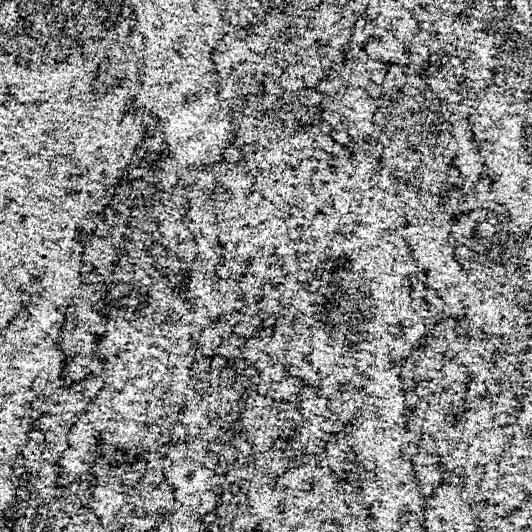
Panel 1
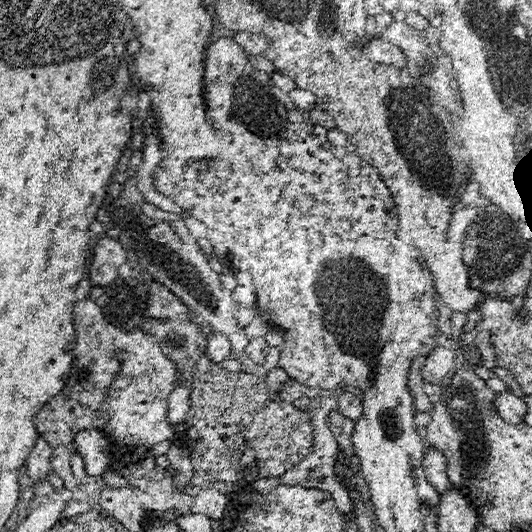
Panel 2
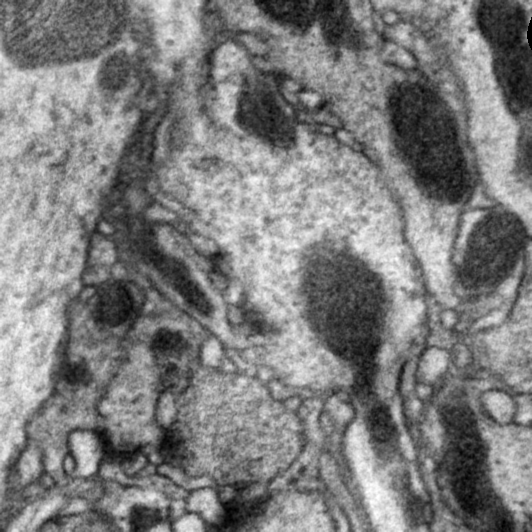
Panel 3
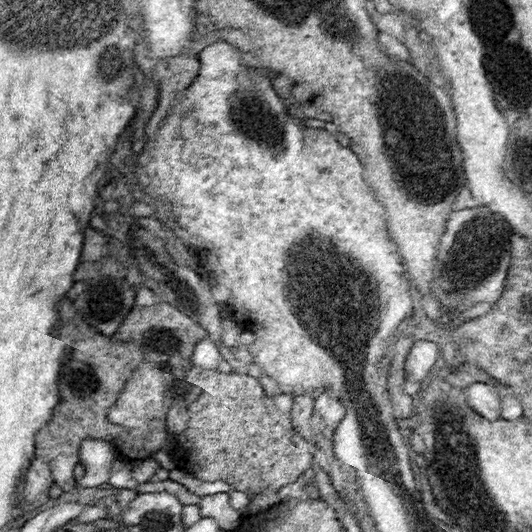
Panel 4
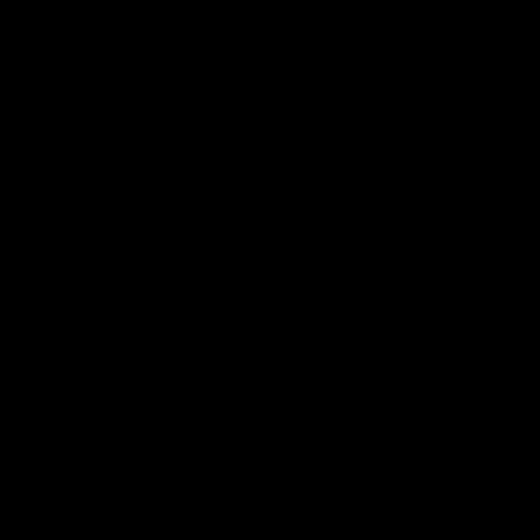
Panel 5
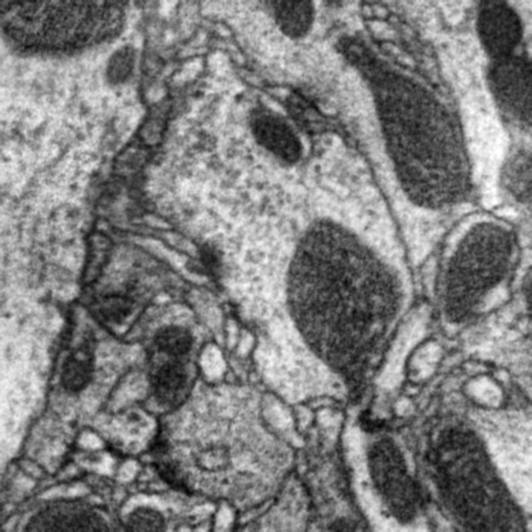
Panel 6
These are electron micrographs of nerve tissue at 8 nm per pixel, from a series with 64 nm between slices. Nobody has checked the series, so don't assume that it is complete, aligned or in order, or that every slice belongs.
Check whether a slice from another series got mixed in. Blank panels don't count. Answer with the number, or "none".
none

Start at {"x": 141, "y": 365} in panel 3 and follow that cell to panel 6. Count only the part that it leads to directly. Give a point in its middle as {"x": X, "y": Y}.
{"x": 133, "y": 389}

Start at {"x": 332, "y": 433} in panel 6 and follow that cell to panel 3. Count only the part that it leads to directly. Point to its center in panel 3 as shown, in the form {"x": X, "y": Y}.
{"x": 341, "y": 411}

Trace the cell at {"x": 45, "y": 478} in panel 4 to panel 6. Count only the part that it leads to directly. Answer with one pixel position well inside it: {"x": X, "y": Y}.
{"x": 18, "y": 492}

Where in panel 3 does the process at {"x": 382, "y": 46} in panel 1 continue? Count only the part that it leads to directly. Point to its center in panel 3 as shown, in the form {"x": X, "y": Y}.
{"x": 392, "y": 53}

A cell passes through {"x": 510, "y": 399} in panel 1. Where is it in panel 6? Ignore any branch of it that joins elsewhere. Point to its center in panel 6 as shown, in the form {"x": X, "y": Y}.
{"x": 482, "y": 391}

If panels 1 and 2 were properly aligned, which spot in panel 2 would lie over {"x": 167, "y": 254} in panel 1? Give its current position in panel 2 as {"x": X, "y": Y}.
{"x": 175, "y": 255}

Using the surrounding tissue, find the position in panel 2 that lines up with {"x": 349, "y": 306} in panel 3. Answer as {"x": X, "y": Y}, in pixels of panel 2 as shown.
{"x": 357, "y": 307}

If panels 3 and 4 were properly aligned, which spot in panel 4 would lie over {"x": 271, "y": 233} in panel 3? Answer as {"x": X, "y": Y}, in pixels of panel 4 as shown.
{"x": 257, "y": 229}

